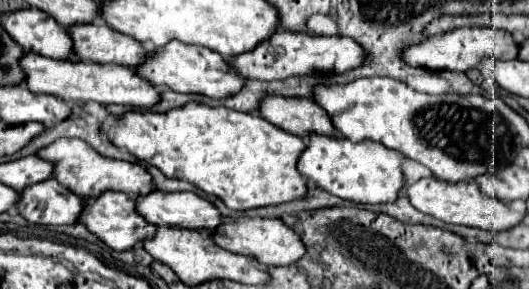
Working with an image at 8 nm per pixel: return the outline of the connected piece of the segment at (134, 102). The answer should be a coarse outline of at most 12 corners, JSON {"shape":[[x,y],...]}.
{"shape":[[25,53],[25,87],[63,101],[151,109],[161,93],[125,65]]}

